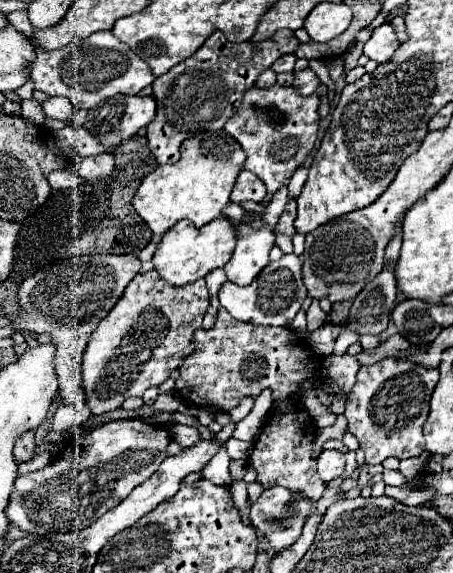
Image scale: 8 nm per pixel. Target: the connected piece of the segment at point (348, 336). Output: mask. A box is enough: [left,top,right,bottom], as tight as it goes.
[335,330,360,355]

